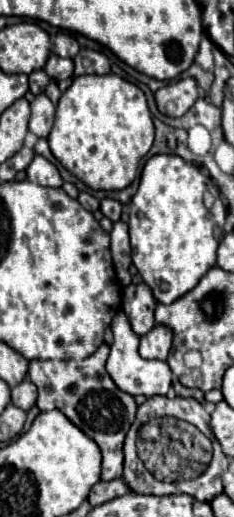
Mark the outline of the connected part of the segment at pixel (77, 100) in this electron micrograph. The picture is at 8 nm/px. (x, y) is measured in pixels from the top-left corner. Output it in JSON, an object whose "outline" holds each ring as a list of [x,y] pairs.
{"outline":[[[111,73],[79,75],[73,77],[71,87],[61,93],[61,99],[57,103],[57,113],[55,113],[55,125],[47,139],[53,155],[61,161],[61,165],[67,171],[71,171],[75,177],[79,177],[85,185],[89,185],[95,191],[99,189],[119,191],[125,189],[137,177],[139,163],[153,145],[155,127],[147,107],[145,93],[135,83],[129,83],[119,75],[111,75]]]}

